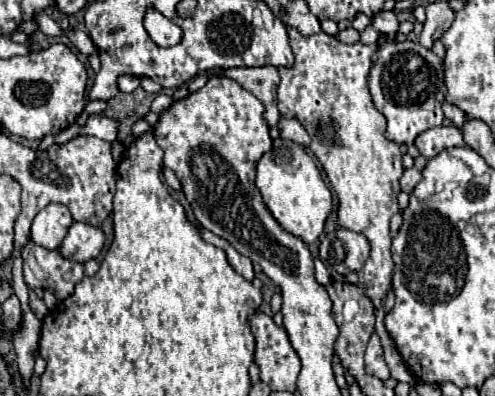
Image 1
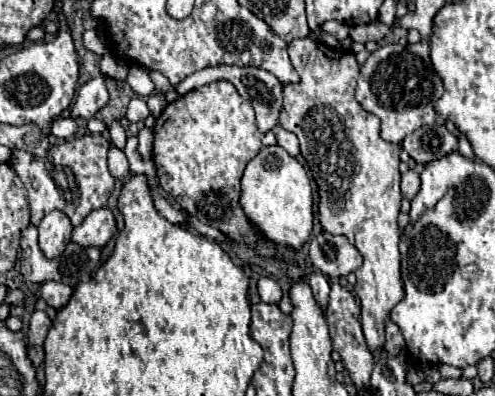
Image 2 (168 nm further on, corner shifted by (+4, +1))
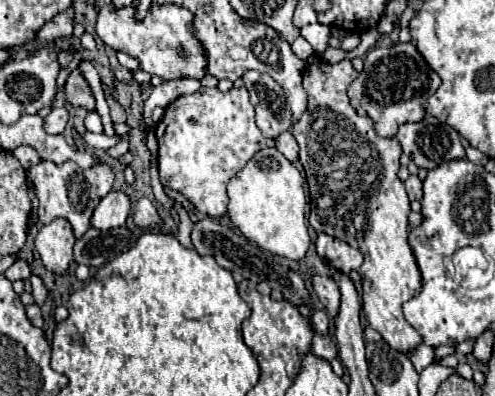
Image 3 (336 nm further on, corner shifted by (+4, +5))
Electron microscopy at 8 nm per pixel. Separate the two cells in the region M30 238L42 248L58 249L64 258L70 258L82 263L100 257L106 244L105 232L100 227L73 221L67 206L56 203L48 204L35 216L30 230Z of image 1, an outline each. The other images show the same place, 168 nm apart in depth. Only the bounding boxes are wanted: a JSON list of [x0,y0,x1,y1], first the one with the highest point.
[[30,203,73,250],[58,221,105,263]]

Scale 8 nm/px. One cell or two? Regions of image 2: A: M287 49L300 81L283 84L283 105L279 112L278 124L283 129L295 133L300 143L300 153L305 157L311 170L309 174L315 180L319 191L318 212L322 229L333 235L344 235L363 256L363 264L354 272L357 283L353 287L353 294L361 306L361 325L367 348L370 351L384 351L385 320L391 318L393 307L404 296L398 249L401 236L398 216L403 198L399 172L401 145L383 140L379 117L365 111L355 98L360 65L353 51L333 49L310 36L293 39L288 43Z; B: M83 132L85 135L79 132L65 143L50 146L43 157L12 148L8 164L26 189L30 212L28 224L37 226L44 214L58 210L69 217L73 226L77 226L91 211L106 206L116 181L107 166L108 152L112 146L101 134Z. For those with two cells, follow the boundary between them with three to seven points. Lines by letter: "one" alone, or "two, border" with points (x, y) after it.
A: one
B: one

